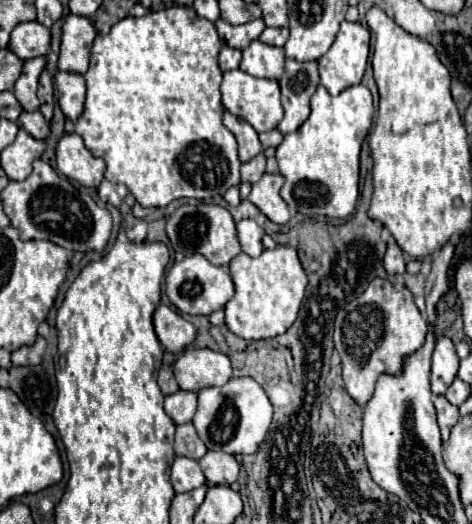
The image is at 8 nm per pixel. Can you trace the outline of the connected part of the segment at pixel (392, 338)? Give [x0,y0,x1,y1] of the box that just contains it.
[335,279,427,405]

